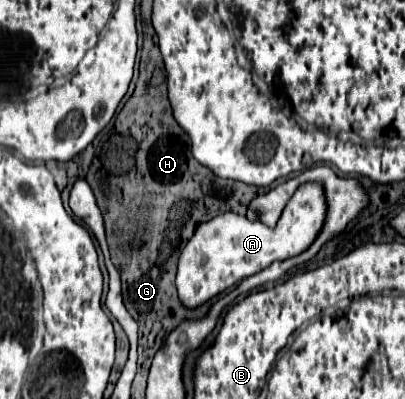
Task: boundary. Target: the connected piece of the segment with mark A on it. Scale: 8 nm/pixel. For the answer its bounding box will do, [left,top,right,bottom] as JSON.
[177,181,327,309]

